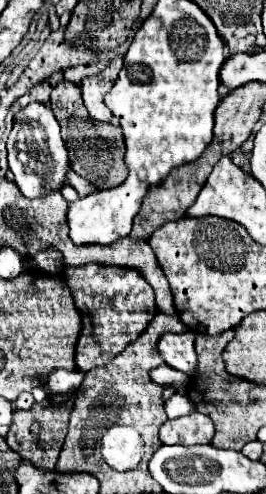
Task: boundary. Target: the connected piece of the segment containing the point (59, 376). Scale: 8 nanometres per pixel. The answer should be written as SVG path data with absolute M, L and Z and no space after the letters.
M55 369L49 373L49 379L45 383L45 389L49 393L73 393L79 389L85 373L75 369L75 371L65 371L65 369Z

